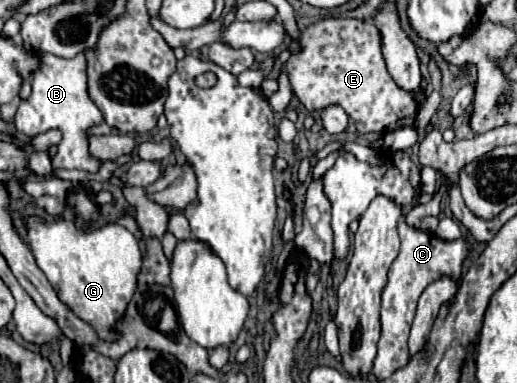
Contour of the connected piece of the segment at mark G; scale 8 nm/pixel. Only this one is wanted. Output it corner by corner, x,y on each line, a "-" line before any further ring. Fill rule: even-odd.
29,216
27,218
27,244
37,260
37,266
43,270
43,274
47,276
47,280
51,282
59,298
81,320
89,322
97,330
99,338
115,340
117,338
115,322
121,318
121,314
125,312
133,296
133,290
137,286
137,272
141,268
141,250
139,250
139,242
135,240
135,236
119,224
107,224
93,232
81,232
73,220
59,218
53,222
47,222
39,216

